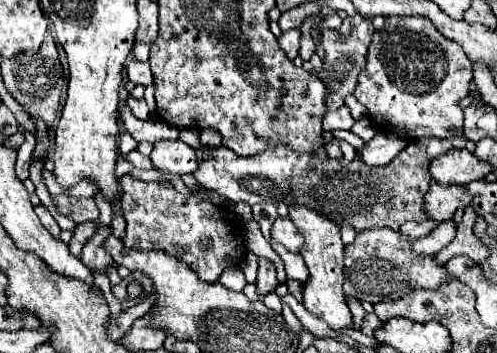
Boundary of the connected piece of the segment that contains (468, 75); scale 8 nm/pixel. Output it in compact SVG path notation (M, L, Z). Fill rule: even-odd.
M393 16L393 18L385 18L385 26L373 34L373 42L367 54L367 66L359 74L355 96L363 106L367 106L369 118L373 118L375 126L383 132L393 132L399 134L401 138L435 136L445 140L451 138L451 134L457 136L463 134L463 110L457 106L457 102L467 96L467 88L471 80L473 80L473 66L469 64L469 58L463 52L463 48L457 42L447 40L433 26L433 22L429 22L429 18Z

